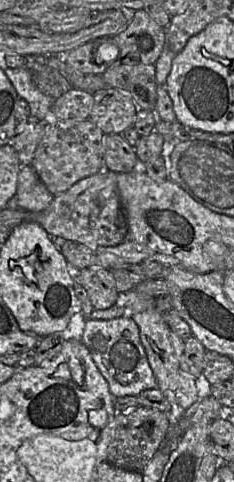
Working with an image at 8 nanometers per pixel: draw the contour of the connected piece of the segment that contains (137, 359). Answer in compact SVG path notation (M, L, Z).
M131 317L107 320L88 318L81 341L89 350L115 398L138 396L144 390L157 387L155 376L140 341L139 327Z

